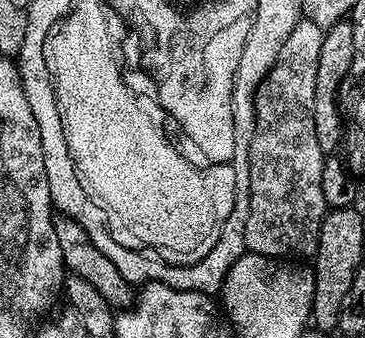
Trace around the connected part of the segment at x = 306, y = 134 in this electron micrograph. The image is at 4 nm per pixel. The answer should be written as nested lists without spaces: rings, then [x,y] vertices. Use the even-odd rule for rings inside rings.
[[[301,17],[299,24],[286,36],[286,44],[282,44],[282,52],[278,60],[268,69],[268,74],[262,79],[255,94],[255,123],[253,139],[249,146],[249,216],[246,221],[246,251],[253,254],[261,254],[267,258],[282,258],[285,260],[295,259],[295,254],[315,255],[318,236],[320,235],[320,225],[324,219],[326,211],[329,209],[326,200],[322,196],[322,168],[326,151],[318,144],[318,132],[314,132],[314,80],[318,80],[318,52],[322,50],[322,40],[324,39],[325,27],[314,24],[310,19]]]

